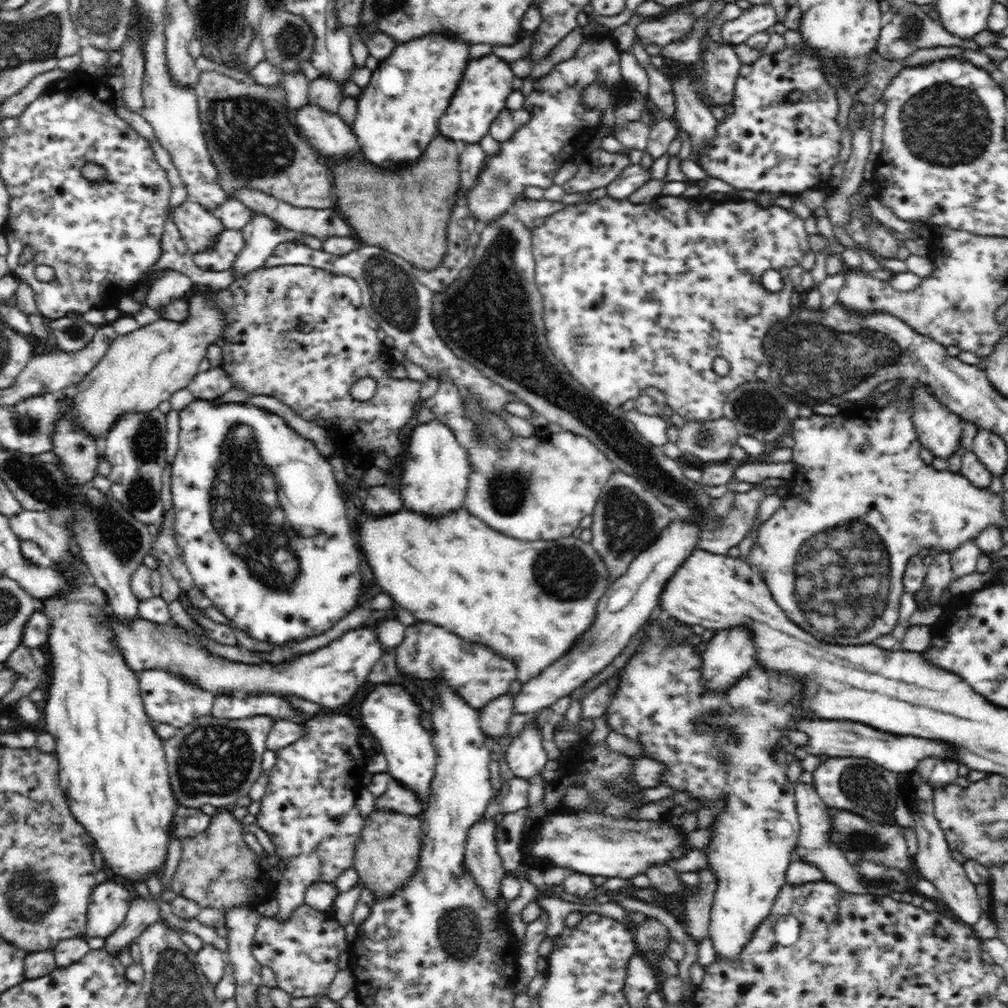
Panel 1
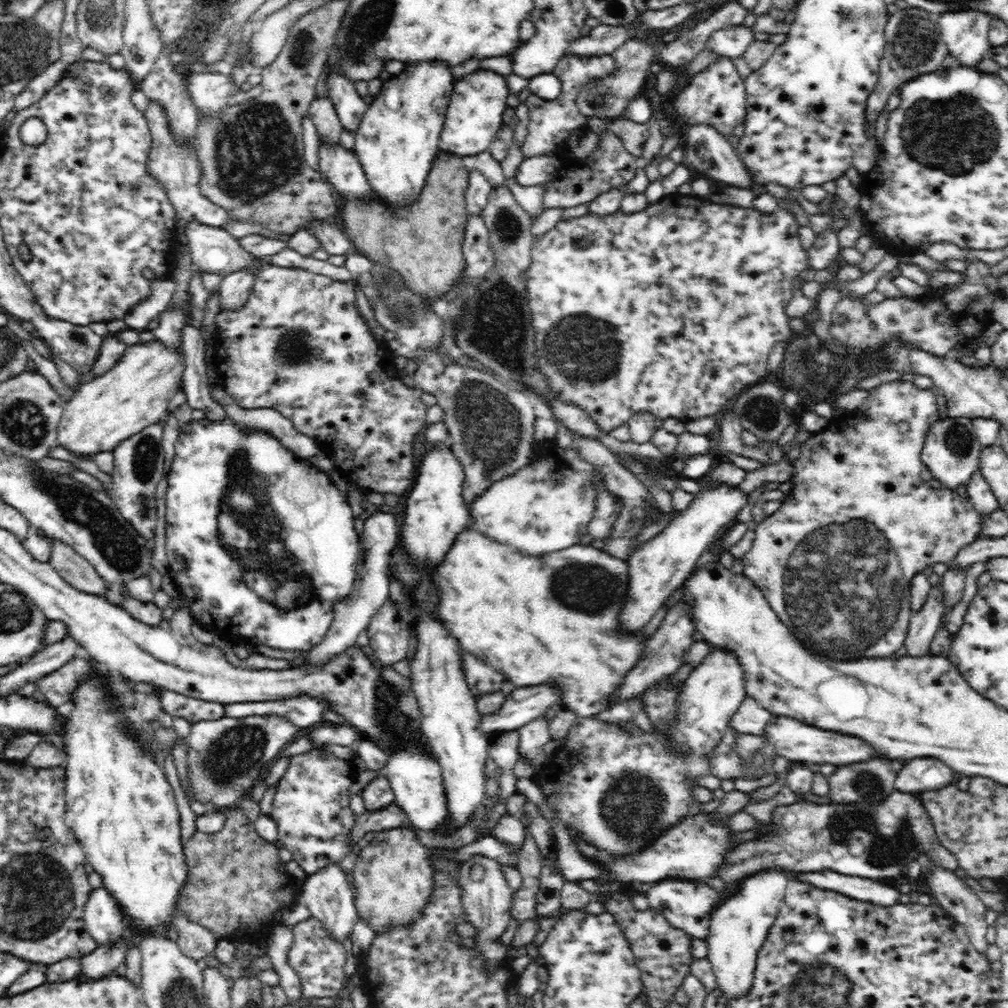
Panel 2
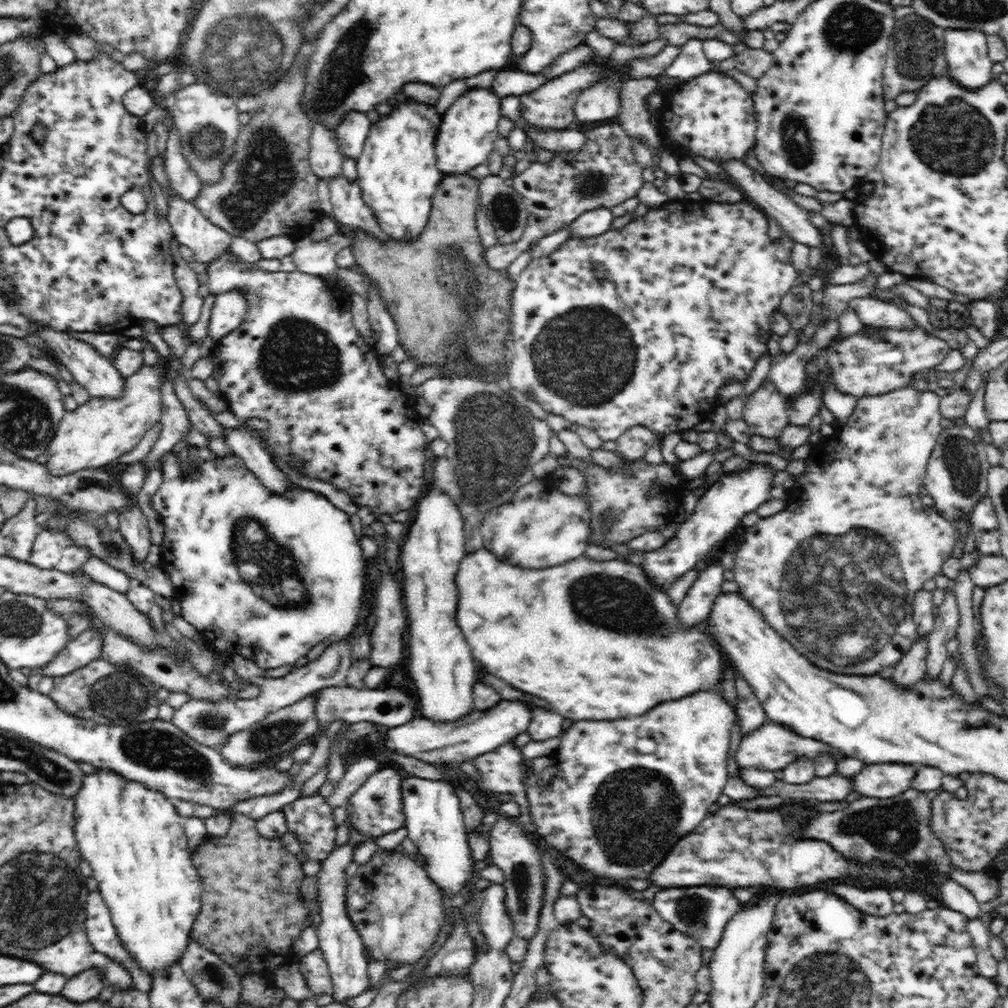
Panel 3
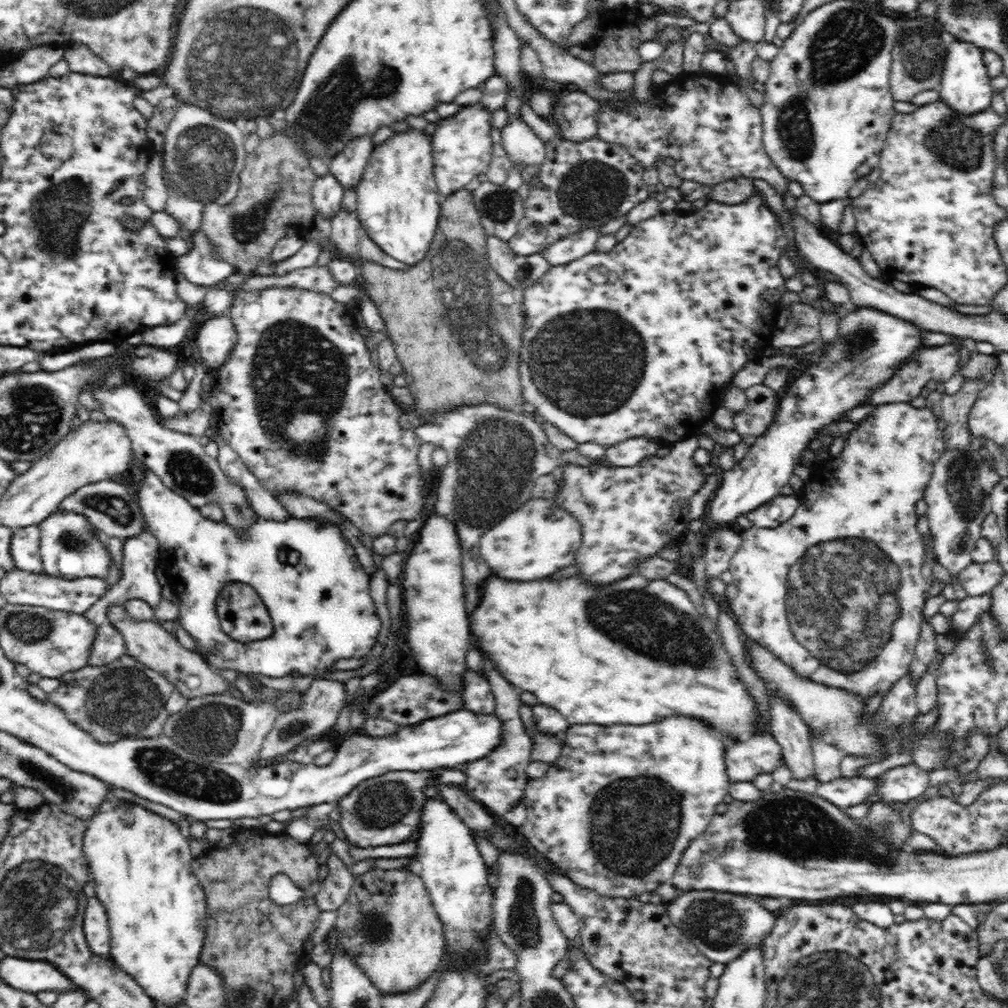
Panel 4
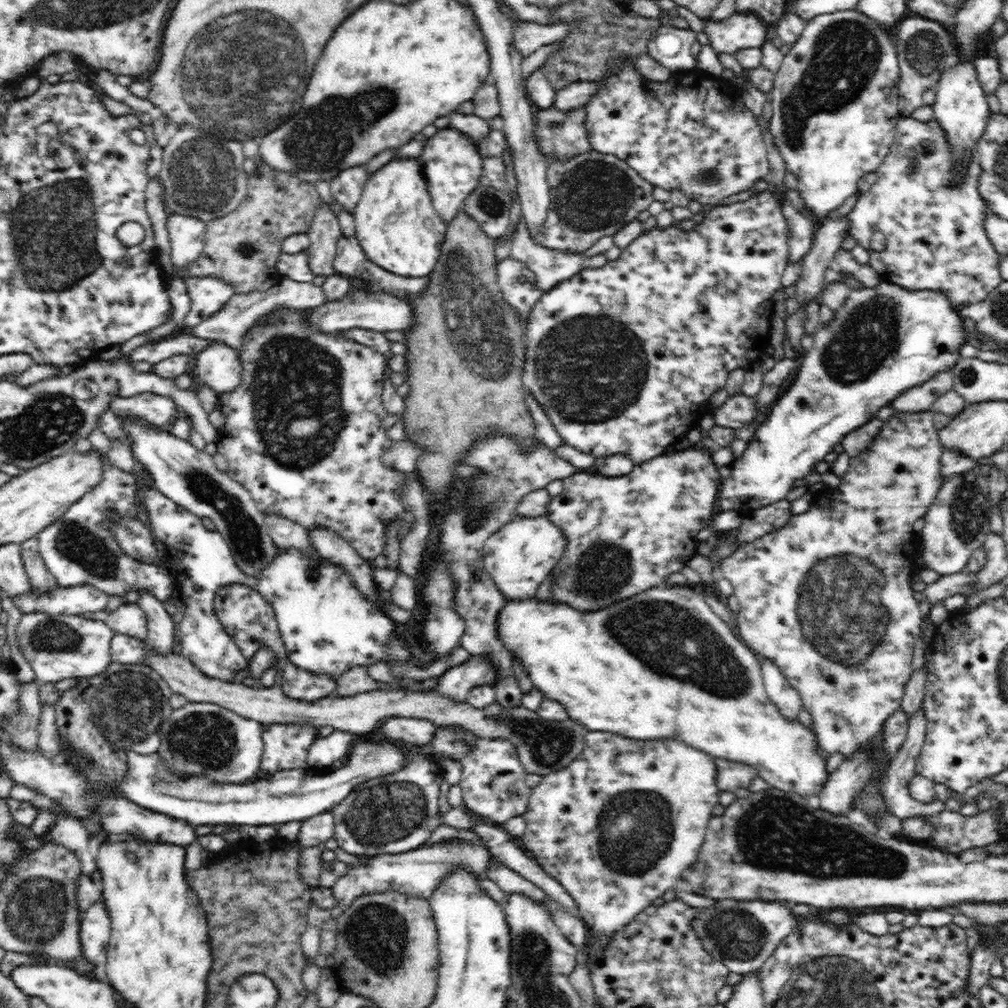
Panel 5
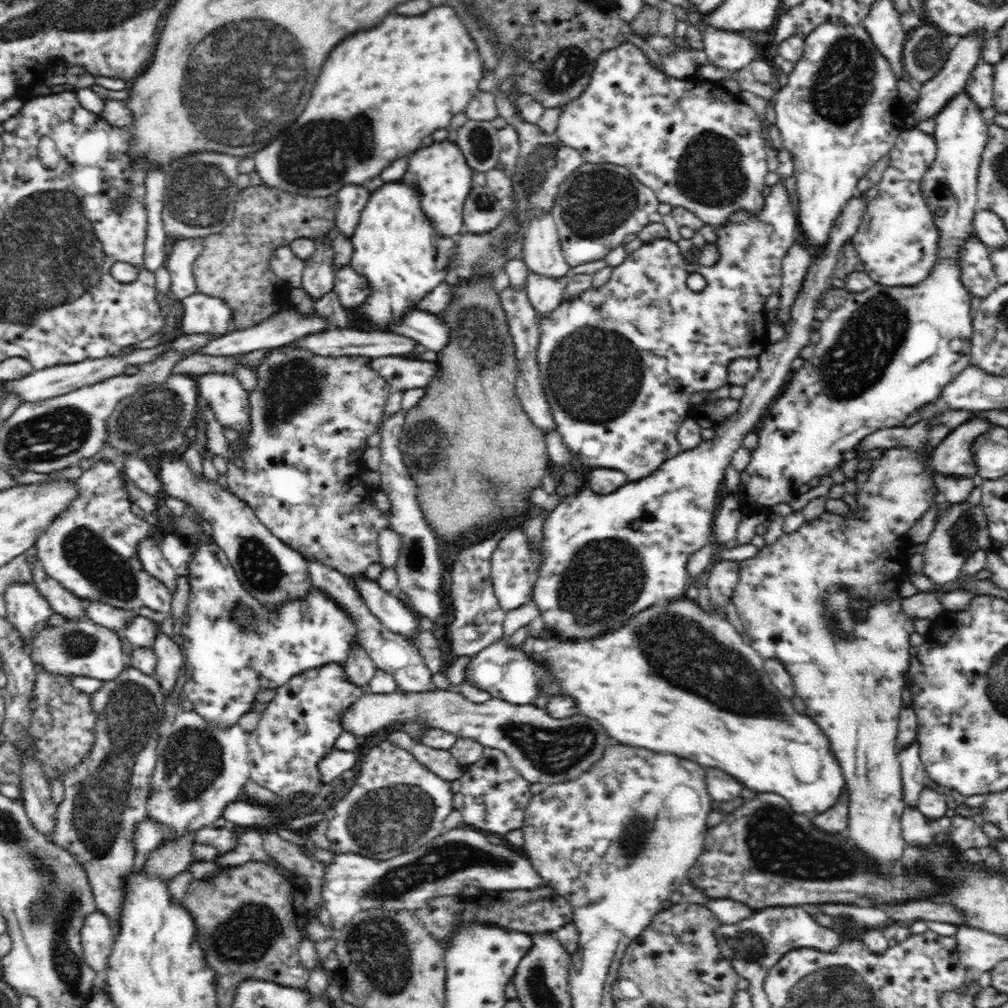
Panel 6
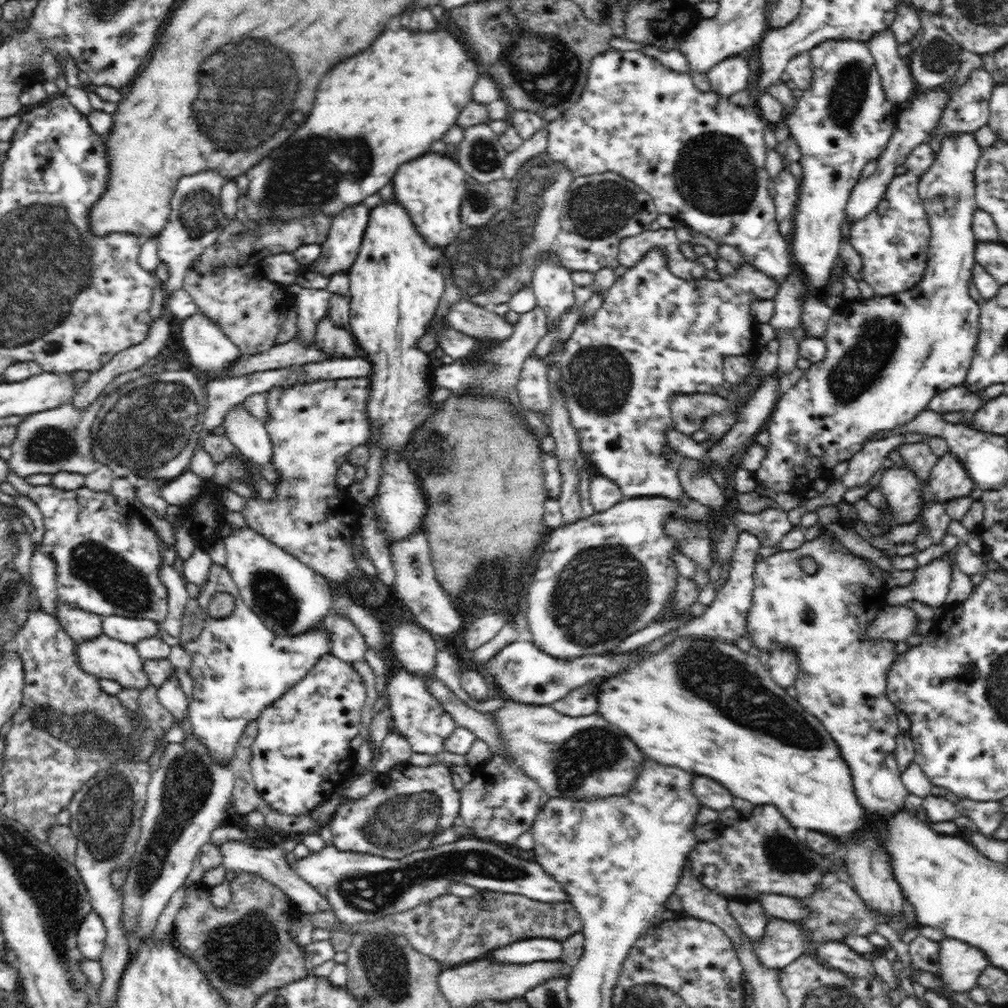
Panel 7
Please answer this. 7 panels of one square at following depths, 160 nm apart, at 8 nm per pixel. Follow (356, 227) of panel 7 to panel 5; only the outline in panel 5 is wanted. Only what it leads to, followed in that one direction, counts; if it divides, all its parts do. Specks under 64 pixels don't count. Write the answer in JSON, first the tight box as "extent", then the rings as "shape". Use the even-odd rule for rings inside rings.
{"extent":[330,165,368,214],"shape":[[[361,165],[344,170],[341,174],[338,174],[337,178],[330,181],[330,191],[332,197],[338,203],[337,206],[354,214],[368,178],[368,168]]]}

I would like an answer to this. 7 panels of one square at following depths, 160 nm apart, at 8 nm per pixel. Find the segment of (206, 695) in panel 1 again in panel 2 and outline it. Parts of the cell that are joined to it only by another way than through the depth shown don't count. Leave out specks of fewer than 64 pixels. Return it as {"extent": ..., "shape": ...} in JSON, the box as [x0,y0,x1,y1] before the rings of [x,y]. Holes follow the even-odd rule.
{"extent":[138,684,225,725],"shape":[[[143,684],[138,688],[143,689],[148,686],[152,687],[154,693],[161,694],[159,697],[161,710],[172,715],[173,718],[186,719],[193,725],[199,721],[214,721],[225,717],[225,706],[222,704],[186,697],[154,685]]]}

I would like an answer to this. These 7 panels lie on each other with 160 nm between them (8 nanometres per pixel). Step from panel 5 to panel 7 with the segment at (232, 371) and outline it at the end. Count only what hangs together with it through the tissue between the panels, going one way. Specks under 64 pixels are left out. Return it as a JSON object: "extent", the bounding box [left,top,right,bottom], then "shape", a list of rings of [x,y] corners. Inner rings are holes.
{"extent":[224,403,273,466],"shape":[[[243,403],[236,404],[224,418],[225,433],[245,462],[260,466],[272,463],[273,445],[260,419],[254,418]]]}

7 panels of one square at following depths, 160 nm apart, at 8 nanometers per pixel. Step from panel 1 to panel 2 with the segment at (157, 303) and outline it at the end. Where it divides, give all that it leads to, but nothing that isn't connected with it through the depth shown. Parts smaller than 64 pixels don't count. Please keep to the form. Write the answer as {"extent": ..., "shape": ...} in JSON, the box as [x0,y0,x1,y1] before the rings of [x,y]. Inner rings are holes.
{"extent":[152,306,186,350],"shape":[[[184,306],[179,309],[167,308],[157,319],[157,329],[152,332],[155,340],[159,340],[164,346],[172,350],[181,350],[182,328],[186,326],[186,314]]]}

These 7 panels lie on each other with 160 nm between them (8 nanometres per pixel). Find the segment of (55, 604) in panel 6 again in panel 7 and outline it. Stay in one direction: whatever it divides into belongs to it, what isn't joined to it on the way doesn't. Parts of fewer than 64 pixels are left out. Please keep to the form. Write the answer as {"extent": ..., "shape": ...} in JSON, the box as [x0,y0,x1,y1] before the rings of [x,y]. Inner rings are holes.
{"extent":[56,600,103,644],"shape":[[[58,600],[58,606],[56,606],[56,618],[76,644],[92,641],[92,638],[103,633],[102,619],[99,614],[70,608],[61,600]]]}

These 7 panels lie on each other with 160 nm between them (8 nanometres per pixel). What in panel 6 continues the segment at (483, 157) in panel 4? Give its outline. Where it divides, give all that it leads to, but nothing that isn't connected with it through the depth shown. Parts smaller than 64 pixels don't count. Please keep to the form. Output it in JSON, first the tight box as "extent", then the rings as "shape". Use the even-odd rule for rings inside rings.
{"extent":[403,140,474,238],"shape":[[[445,140],[414,152],[408,159],[408,169],[403,178],[404,183],[416,186],[420,193],[420,207],[436,233],[457,238],[464,231],[463,207],[473,188],[474,174],[458,145]]]}

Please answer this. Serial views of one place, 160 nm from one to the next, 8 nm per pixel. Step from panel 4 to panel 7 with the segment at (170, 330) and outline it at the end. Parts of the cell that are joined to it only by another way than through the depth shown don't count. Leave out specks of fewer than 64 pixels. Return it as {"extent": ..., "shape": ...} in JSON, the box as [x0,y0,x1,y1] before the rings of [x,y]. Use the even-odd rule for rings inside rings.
{"extent":[181,312,242,374],"shape":[[[200,312],[182,320],[181,336],[190,362],[200,374],[226,372],[242,355],[220,327]]]}

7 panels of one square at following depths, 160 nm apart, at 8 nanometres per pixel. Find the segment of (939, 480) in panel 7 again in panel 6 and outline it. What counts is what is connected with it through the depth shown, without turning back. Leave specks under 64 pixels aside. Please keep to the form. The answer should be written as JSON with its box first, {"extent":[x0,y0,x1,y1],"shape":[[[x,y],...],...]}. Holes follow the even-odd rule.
{"extent":[931,416,995,478],"shape":[[[974,416],[968,422],[951,430],[950,434],[933,449],[931,464],[934,474],[976,478],[977,465],[972,453],[972,444],[974,439],[994,426],[995,424],[985,418]]]}

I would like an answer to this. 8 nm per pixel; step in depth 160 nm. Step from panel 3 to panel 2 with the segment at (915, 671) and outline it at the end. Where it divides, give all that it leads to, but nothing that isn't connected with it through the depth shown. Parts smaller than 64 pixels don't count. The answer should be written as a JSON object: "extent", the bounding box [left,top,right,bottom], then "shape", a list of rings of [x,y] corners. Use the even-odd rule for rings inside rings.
{"extent":[904,583,945,658],"shape":[[[940,583],[940,586],[930,588],[924,606],[922,606],[918,612],[913,612],[910,617],[910,624],[908,624],[908,630],[904,642],[904,645],[906,646],[906,655],[910,655],[910,657],[914,658],[931,656],[931,643],[934,641],[935,634],[941,626],[941,616],[944,614],[944,611],[945,602]]]}

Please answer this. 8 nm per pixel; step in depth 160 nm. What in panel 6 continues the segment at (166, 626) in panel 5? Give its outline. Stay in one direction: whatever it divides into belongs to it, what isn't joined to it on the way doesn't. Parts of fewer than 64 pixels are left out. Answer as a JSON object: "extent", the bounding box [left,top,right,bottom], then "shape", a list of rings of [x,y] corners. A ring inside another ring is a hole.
{"extent":[153,625,185,694],"shape":[[[156,625],[156,638],[153,645],[153,652],[156,654],[158,665],[156,665],[155,677],[162,687],[164,694],[174,691],[177,686],[179,671],[185,666],[185,654],[170,637],[162,633],[160,626]]]}

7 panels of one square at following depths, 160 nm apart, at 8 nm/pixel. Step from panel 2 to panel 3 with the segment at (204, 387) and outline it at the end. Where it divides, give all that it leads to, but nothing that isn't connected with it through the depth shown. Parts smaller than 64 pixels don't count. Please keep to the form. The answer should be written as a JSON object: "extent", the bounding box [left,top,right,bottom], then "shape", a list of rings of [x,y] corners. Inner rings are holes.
{"extent":[224,427,292,494],"shape":[[[244,427],[224,428],[224,436],[233,454],[242,459],[245,467],[253,472],[272,494],[282,494],[290,490],[292,483],[286,474],[274,465],[270,454],[262,449],[260,441],[251,432],[247,432]]]}

